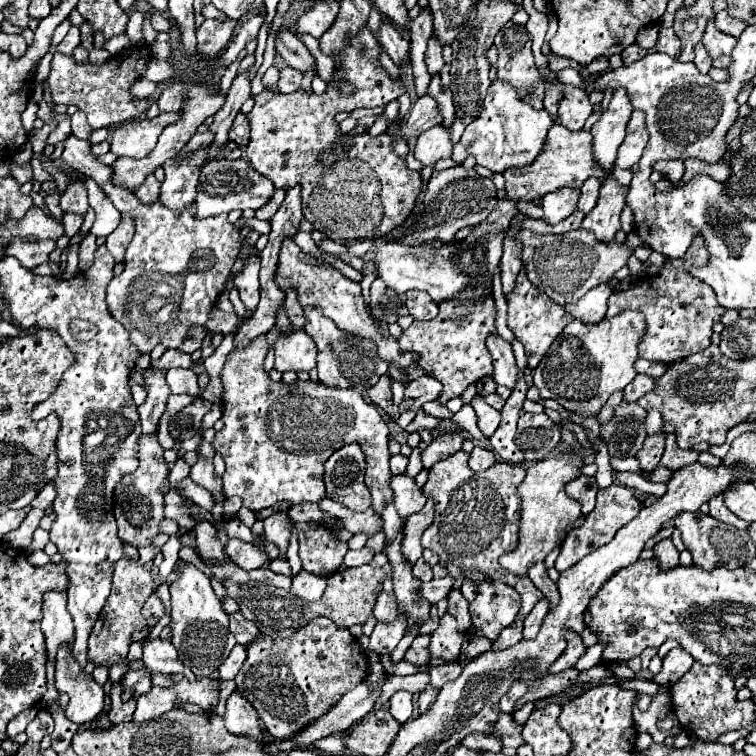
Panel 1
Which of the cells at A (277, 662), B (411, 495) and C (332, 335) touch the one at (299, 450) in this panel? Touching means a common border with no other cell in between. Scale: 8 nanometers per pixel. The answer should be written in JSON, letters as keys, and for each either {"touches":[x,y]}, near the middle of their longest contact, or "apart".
{"A":"apart","B":{"touches":[390,487]},"C":{"touches":[339,387]}}

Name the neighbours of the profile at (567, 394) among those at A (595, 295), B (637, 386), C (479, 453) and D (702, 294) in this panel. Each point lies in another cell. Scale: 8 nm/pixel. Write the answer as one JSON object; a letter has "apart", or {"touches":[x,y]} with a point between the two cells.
{"A":{"touches":[589,323]},"B":{"touches":[629,381]},"C":"apart","D":{"touches":[645,324]}}

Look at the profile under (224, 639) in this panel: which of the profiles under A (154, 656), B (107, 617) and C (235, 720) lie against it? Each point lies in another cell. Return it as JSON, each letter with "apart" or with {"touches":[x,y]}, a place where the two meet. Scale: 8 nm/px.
{"A":{"touches":[176,649]},"B":{"touches":[178,575]},"C":"apart"}

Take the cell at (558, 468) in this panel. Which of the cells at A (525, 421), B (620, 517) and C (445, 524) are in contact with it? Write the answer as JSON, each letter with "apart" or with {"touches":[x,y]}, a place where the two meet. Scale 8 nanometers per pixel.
{"A":{"touches":[546,456]},"B":{"touches":[563,537]},"C":{"touches":[518,533]}}

